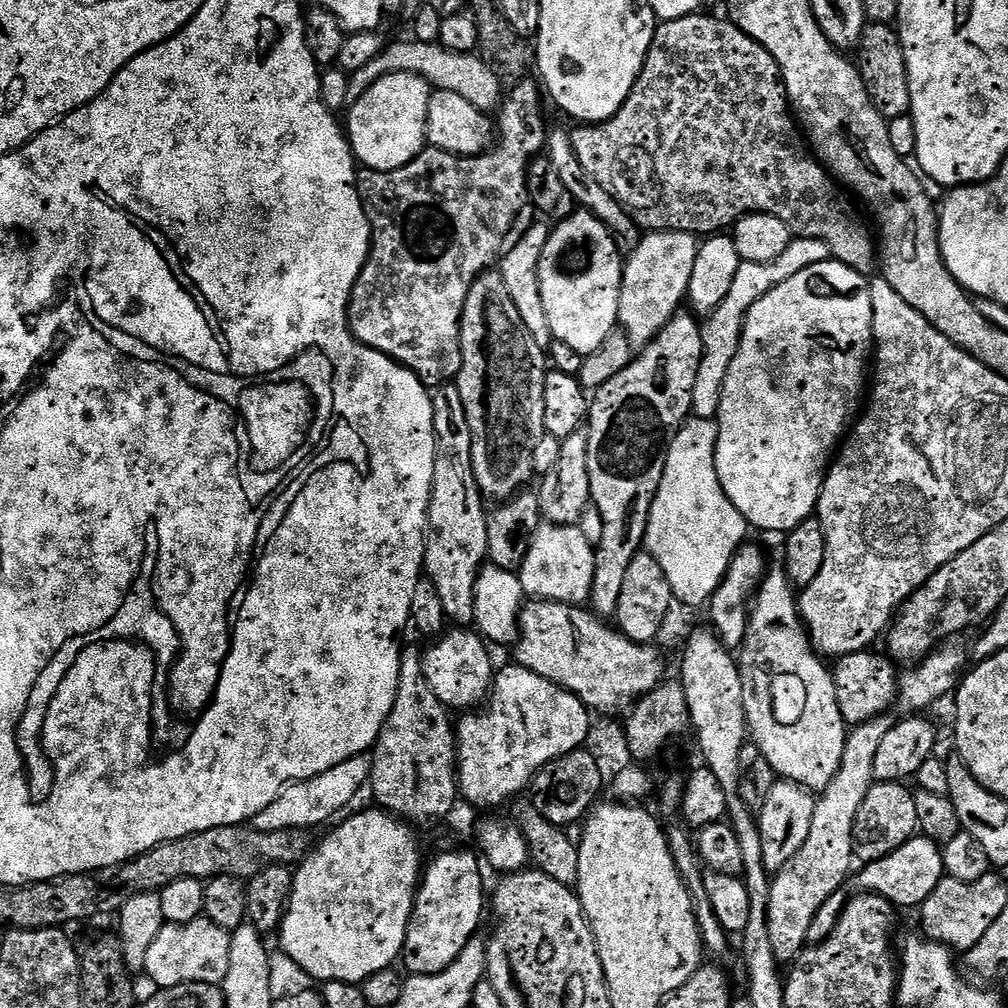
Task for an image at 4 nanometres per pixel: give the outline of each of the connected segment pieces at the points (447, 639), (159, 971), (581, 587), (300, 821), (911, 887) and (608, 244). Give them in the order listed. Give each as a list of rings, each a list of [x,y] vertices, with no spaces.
[[[452,626],[447,629],[423,653],[424,669],[430,690],[438,694],[445,708],[455,710],[472,710],[483,705],[492,691],[494,667],[492,656],[488,653],[489,645],[479,632],[468,626]]]
[[[197,918],[180,924],[165,923],[158,938],[154,938],[150,954],[146,954],[146,976],[156,983],[157,989],[190,982],[223,985],[226,970],[230,970],[232,933],[207,918]]]
[[[541,523],[530,542],[530,550],[518,573],[524,587],[524,595],[538,600],[557,600],[560,604],[583,605],[592,594],[595,561],[596,550],[593,541],[586,538],[586,534],[580,527],[570,524]]]
[[[371,755],[346,758],[346,762],[338,762],[338,766],[330,766],[330,770],[326,770],[314,778],[306,778],[285,786],[278,794],[278,798],[274,798],[274,802],[270,802],[270,806],[266,806],[266,810],[262,810],[262,814],[258,814],[252,819],[251,827],[263,832],[290,830],[291,828],[313,830],[312,828],[326,823],[327,820],[335,821],[341,815],[339,812],[347,804],[354,803],[356,795],[363,788],[365,791],[369,787],[371,778]]]
[[[919,834],[902,846],[898,846],[894,854],[886,854],[886,858],[869,860],[861,868],[864,869],[861,872],[859,869],[851,877],[850,888],[851,884],[853,888],[851,891],[856,894],[872,892],[875,896],[886,898],[900,910],[919,909],[920,905],[926,902],[926,898],[934,894],[934,886],[938,886],[938,882],[945,879],[944,854],[941,845]]]
[[[575,211],[549,231],[546,250],[542,250],[538,280],[542,306],[546,306],[546,318],[550,318],[553,337],[566,342],[570,350],[587,354],[598,350],[608,335],[617,331],[625,261],[622,256],[620,260],[621,245],[612,229],[593,212]]]

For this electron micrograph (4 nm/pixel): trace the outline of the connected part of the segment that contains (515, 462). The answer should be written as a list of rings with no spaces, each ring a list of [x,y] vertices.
[[[500,271],[483,272],[470,288],[460,319],[460,345],[462,370],[456,375],[454,383],[462,394],[462,406],[466,406],[466,422],[470,422],[472,431],[474,478],[480,487],[481,496],[492,502],[503,502],[525,486],[531,485],[528,483],[534,479],[534,450],[546,435],[546,352],[538,346],[538,342],[534,342],[534,334],[530,334],[526,322],[522,322]]]

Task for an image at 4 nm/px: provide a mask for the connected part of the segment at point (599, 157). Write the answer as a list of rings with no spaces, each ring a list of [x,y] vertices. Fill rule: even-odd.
[[[693,14],[690,16],[683,16],[677,20],[663,21],[657,27],[654,38],[652,39],[652,45],[648,51],[648,57],[644,63],[644,68],[640,71],[640,76],[636,79],[636,85],[630,90],[630,94],[626,98],[626,102],[622,105],[615,114],[608,120],[601,120],[599,123],[584,124],[583,126],[576,126],[576,129],[571,129],[570,135],[572,137],[572,145],[574,146],[574,154],[578,158],[578,162],[582,162],[582,166],[586,166],[586,170],[593,178],[598,178],[598,182],[602,182],[602,187],[606,190],[610,190],[610,194],[614,194],[614,198],[618,198],[618,202],[623,204],[625,208],[631,210],[634,213],[634,219],[641,229],[644,230],[671,230],[673,232],[690,232],[693,234],[716,234],[724,228],[733,223],[737,218],[744,215],[746,212],[768,212],[771,216],[777,216],[782,218],[782,222],[786,222],[786,226],[791,228],[793,233],[799,234],[800,232],[804,236],[817,236],[820,240],[825,240],[828,243],[828,248],[835,259],[840,260],[846,266],[850,266],[855,272],[863,272],[865,274],[871,273],[871,268],[874,269],[878,264],[878,244],[874,239],[874,232],[864,225],[864,220],[860,217],[860,212],[847,200],[849,197],[846,195],[845,189],[841,187],[839,183],[830,175],[827,168],[816,159],[815,155],[810,151],[809,145],[806,143],[805,137],[798,131],[797,121],[794,119],[793,113],[790,111],[790,101],[787,92],[784,90],[784,79],[780,76],[780,68],[774,62],[774,58],[765,48],[758,42],[754,42],[754,38],[750,38],[746,33],[732,23],[731,19],[723,18],[719,20],[716,16],[704,16],[705,14]]]

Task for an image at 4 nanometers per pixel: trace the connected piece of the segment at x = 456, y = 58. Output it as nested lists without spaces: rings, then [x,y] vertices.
[[[409,38],[409,40],[400,40],[397,44],[389,43],[371,62],[366,62],[366,66],[362,66],[362,70],[358,70],[349,75],[349,101],[355,102],[361,100],[379,80],[395,77],[395,72],[413,72],[411,74],[413,77],[428,81],[433,89],[462,94],[462,98],[466,98],[471,104],[485,110],[499,109],[500,103],[506,95],[506,88],[500,85],[502,83],[500,73],[496,71],[495,67],[489,61],[484,59],[483,55],[477,54],[476,52],[455,52],[449,48],[443,48],[439,42],[427,44],[421,40]]]

